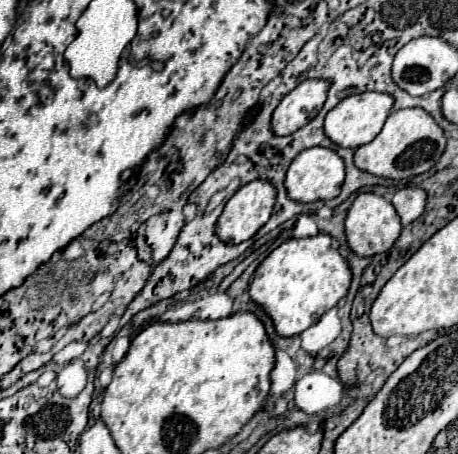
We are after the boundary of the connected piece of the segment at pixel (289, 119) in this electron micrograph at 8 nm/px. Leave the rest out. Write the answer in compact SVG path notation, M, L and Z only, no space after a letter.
M304 80L300 86L296 86L292 92L288 92L272 114L272 132L276 136L288 136L288 134L294 134L296 130L300 130L304 124L308 124L322 110L328 88L330 88L330 82L326 82L326 80Z

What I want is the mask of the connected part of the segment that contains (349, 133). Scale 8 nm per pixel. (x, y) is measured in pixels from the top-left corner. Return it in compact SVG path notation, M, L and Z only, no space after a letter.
M362 92L362 94L354 94L344 98L342 102L338 102L324 118L324 132L326 136L338 144L338 146L346 146L346 148L358 148L366 142L372 142L378 132L382 130L390 108L394 104L394 98L390 98L388 94L378 94L378 92Z

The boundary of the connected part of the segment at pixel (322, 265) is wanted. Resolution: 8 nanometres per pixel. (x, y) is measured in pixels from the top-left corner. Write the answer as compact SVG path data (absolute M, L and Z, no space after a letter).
M316 234L310 238L286 240L270 252L270 256L256 268L248 294L266 310L280 336L298 336L346 296L350 280L352 272L332 246L332 238L328 234Z

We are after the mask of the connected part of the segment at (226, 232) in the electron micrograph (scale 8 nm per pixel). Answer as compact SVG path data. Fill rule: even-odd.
M252 180L226 202L216 222L216 236L226 244L246 242L268 222L272 210L274 186L266 180Z

